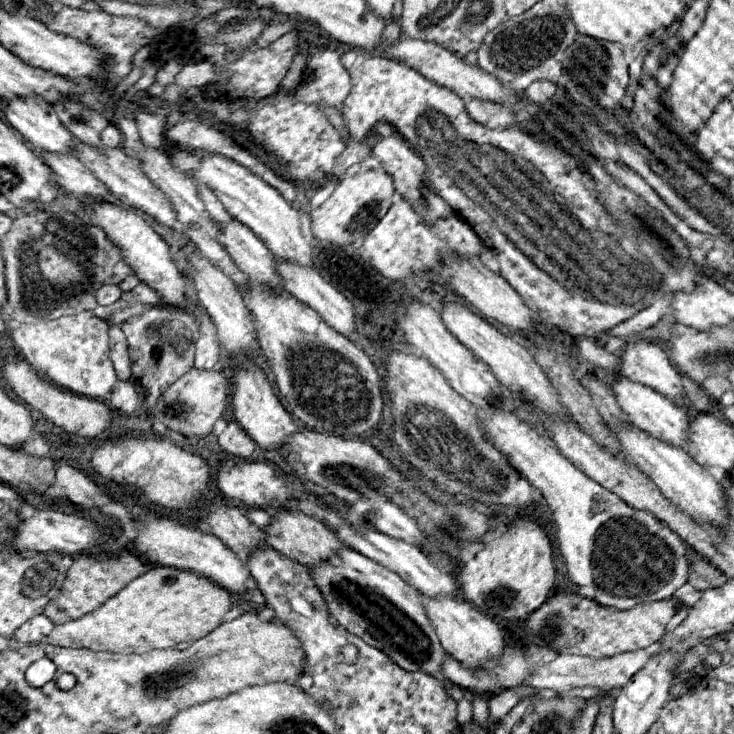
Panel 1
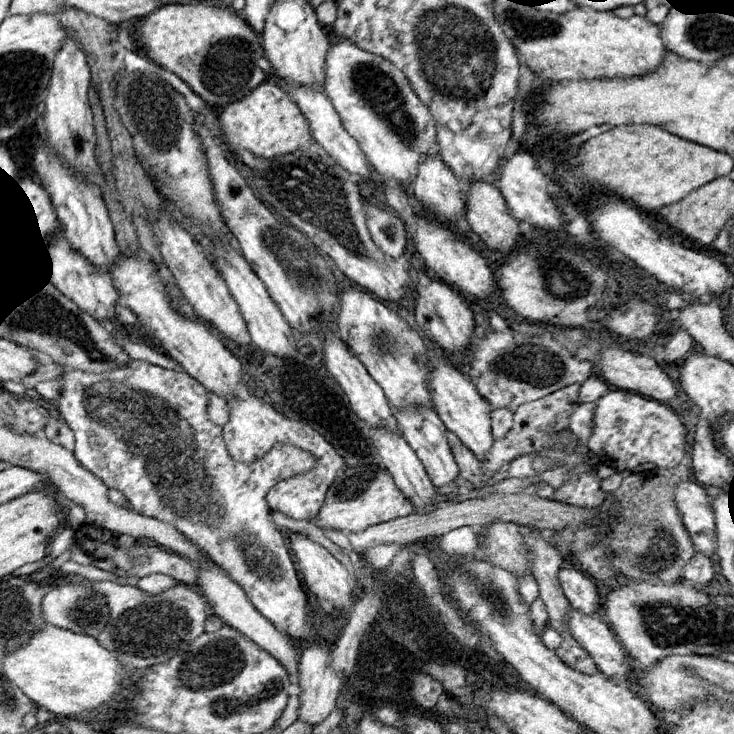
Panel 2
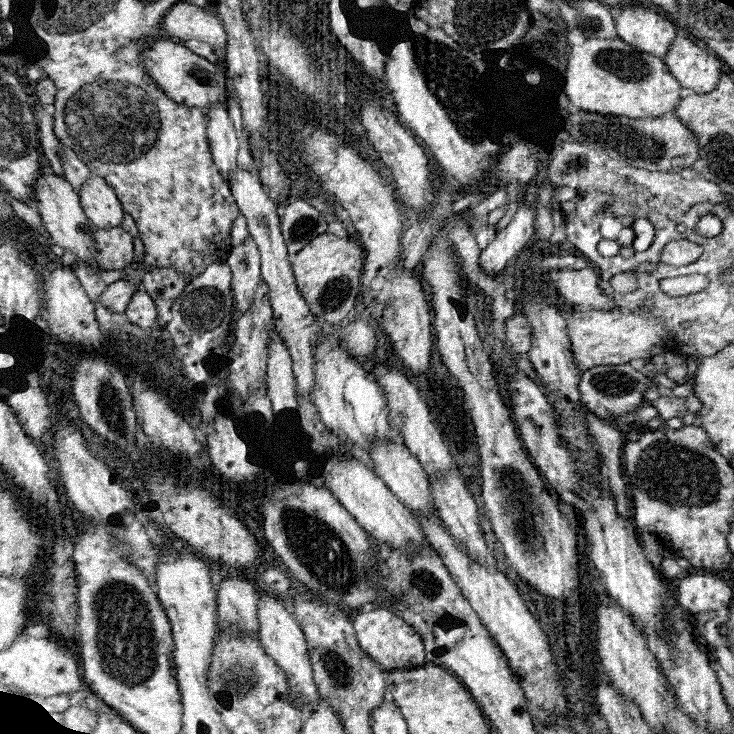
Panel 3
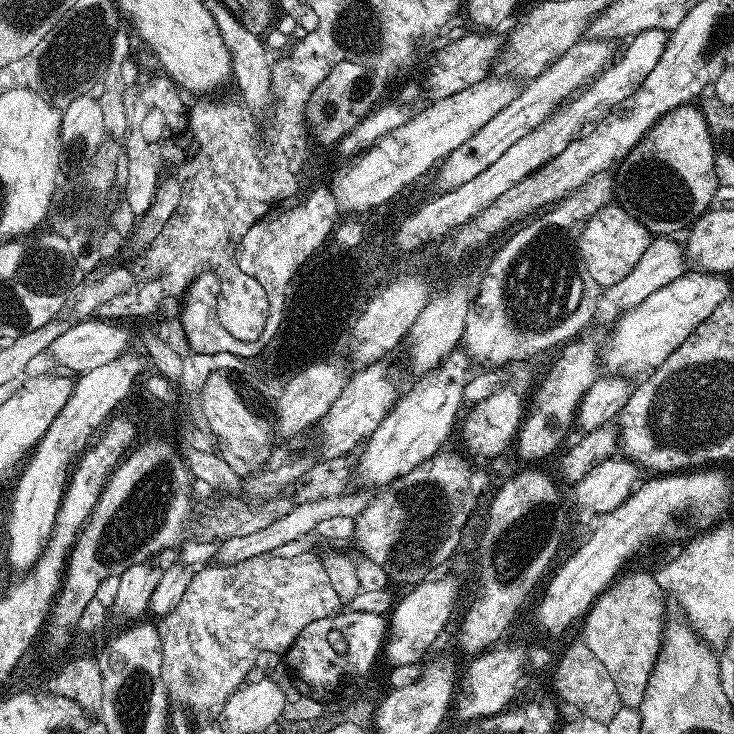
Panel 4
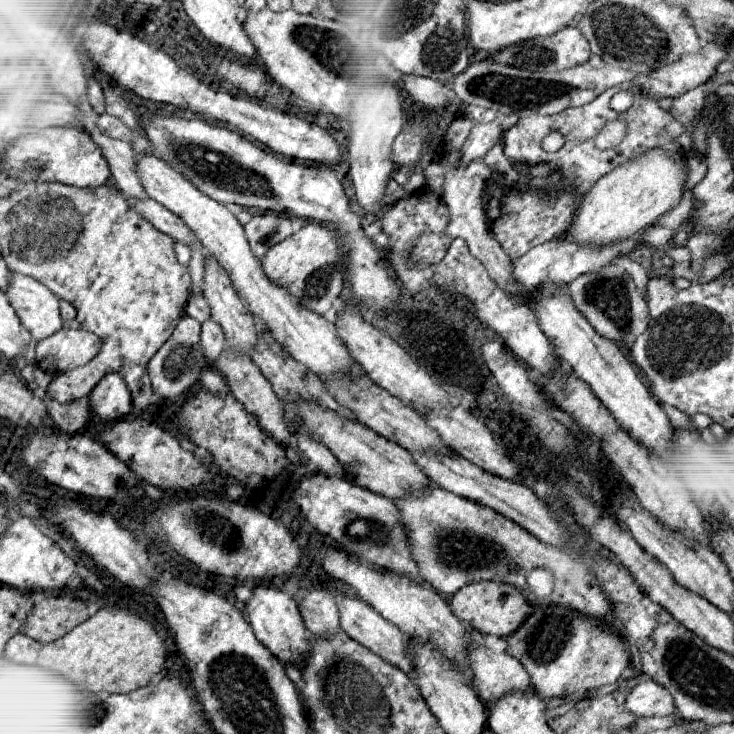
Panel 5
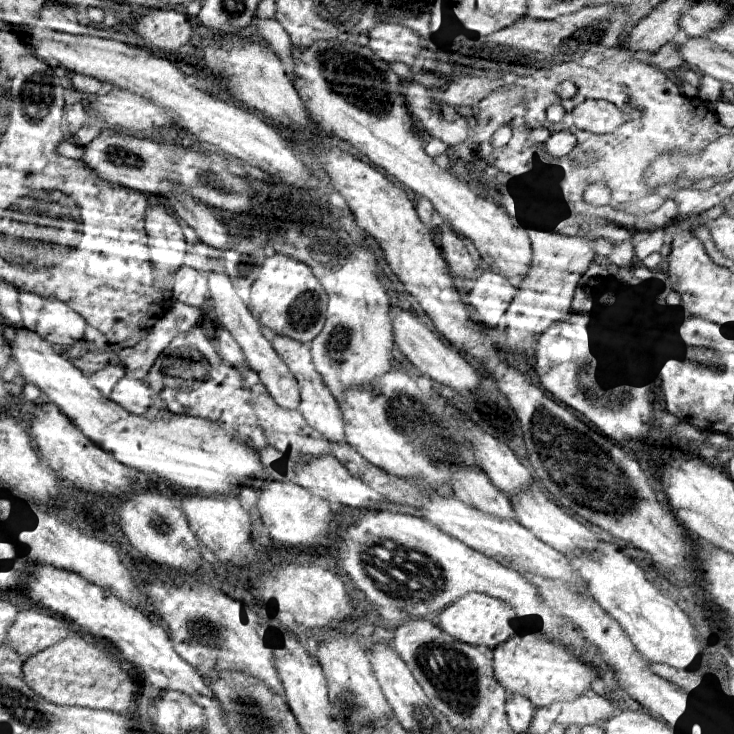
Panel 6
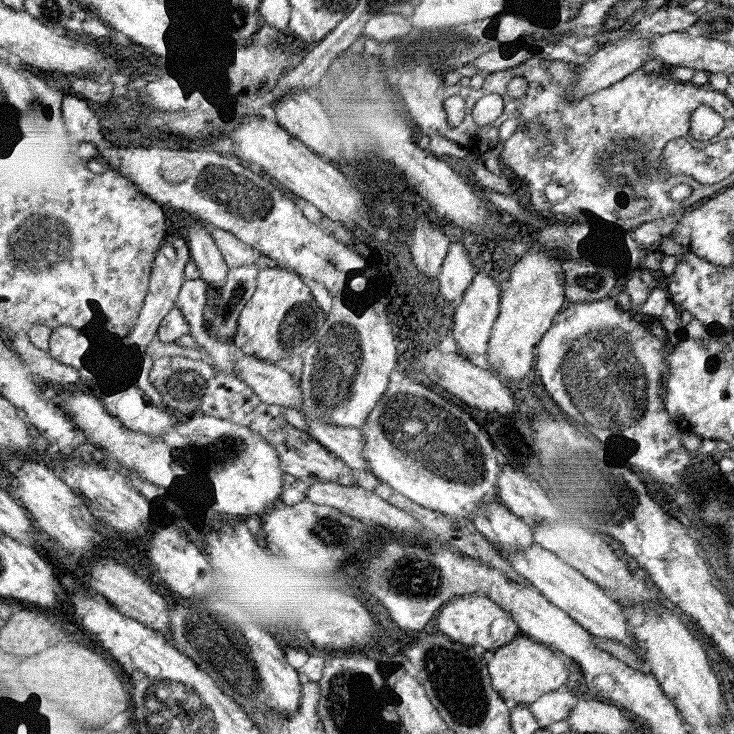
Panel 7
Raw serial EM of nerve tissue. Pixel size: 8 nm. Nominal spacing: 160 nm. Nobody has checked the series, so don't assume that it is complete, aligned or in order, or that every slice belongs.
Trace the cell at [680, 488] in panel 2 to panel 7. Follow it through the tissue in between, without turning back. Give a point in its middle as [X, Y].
[73, 347]

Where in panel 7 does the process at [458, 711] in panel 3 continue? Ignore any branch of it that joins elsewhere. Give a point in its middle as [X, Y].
[523, 670]

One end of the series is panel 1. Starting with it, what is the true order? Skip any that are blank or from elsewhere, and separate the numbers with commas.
1, 2, 4, 5, 3, 6, 7

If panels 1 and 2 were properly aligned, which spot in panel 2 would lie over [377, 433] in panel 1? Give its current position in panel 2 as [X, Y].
[361, 304]

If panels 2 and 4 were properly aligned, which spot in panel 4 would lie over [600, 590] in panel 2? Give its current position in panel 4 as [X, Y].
[156, 636]

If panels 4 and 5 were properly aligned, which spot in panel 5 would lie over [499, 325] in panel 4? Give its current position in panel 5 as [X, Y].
[412, 498]

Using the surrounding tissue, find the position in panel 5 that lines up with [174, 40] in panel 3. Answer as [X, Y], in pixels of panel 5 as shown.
[73, 130]

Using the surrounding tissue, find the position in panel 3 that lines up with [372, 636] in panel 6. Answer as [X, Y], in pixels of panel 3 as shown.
[277, 617]

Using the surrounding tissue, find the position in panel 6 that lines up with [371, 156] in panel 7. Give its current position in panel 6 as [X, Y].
[371, 164]

